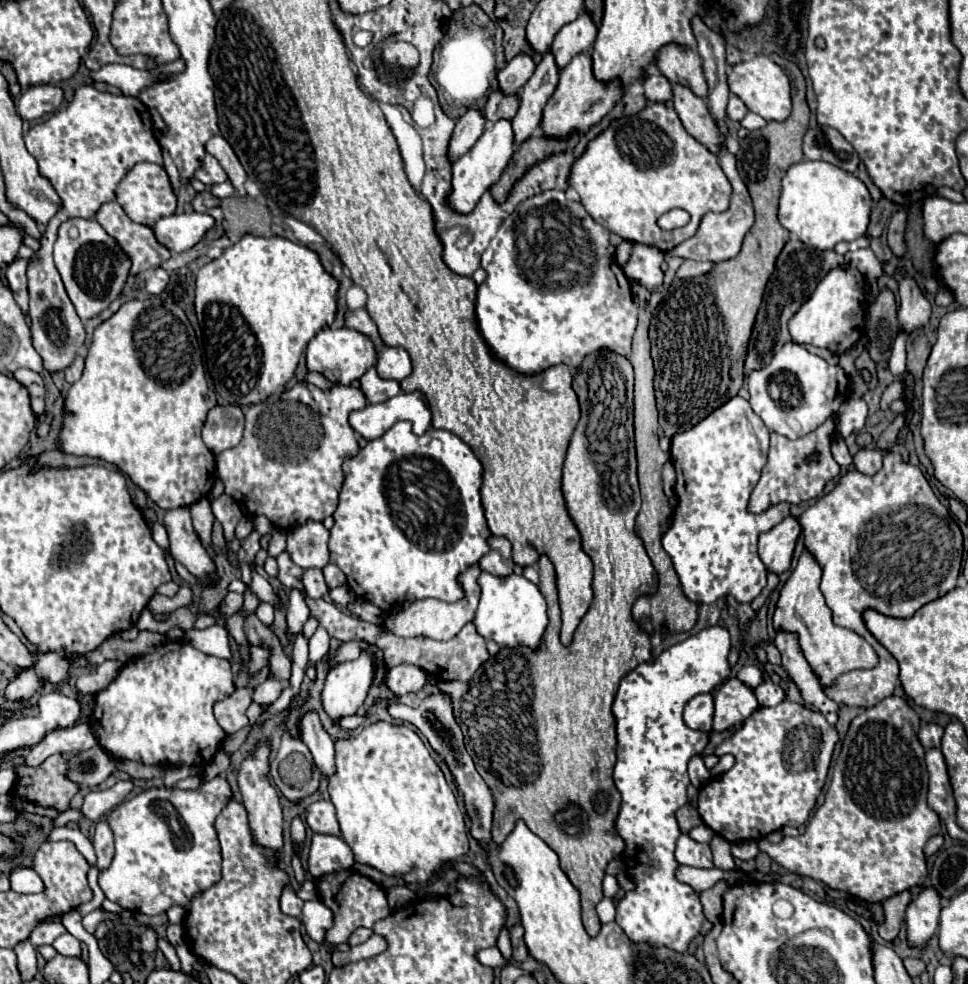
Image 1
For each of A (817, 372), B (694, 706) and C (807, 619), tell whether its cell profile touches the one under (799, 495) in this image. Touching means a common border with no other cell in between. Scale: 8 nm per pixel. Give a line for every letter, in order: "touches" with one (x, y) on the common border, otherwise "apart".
A: touches (803, 435)
B: apart
C: apart

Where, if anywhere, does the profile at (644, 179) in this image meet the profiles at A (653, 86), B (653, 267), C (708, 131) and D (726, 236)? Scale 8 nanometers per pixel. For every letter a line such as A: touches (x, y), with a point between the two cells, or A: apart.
A: touches (660, 102)
B: touches (650, 245)
C: touches (689, 133)
D: touches (710, 211)

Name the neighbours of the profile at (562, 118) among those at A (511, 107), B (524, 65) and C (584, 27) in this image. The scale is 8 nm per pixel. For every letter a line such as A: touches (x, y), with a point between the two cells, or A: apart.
A: apart
B: apart
C: touches (572, 58)

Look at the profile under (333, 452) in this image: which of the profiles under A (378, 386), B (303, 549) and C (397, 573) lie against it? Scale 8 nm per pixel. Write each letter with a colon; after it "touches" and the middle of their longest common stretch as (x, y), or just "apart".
A: touches (364, 394)
B: touches (305, 523)
C: touches (343, 479)

